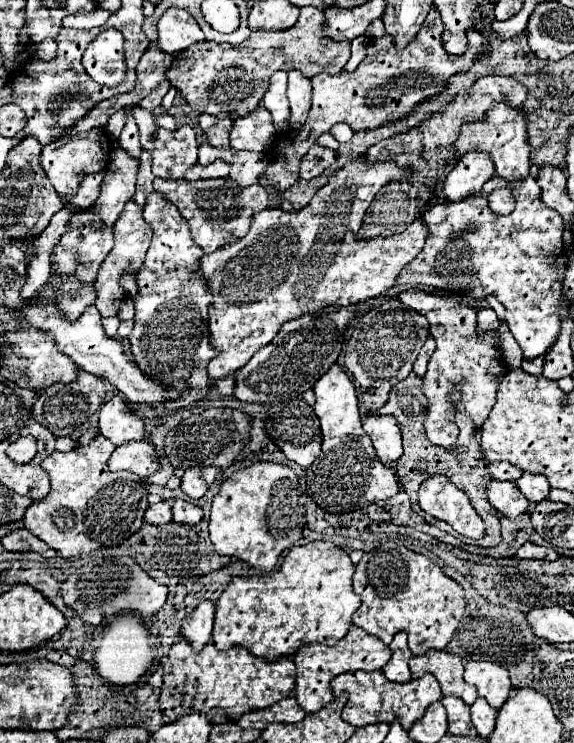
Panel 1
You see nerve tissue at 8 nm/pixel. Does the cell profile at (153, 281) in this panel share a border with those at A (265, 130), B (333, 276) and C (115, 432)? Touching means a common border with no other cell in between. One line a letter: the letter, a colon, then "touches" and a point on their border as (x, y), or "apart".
A: apart
B: touches (208, 288)
C: touches (131, 412)

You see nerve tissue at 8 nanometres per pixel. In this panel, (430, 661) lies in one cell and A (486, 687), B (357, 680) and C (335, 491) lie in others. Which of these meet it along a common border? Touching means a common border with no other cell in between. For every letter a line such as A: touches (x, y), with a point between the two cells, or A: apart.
A: touches (469, 682)
B: touches (434, 678)
C: apart

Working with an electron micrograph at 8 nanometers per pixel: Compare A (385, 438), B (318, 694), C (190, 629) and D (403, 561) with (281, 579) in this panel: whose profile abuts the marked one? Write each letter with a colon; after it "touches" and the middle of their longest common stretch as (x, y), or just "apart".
A: apart
B: touches (324, 642)
C: touches (213, 622)
D: touches (356, 594)

